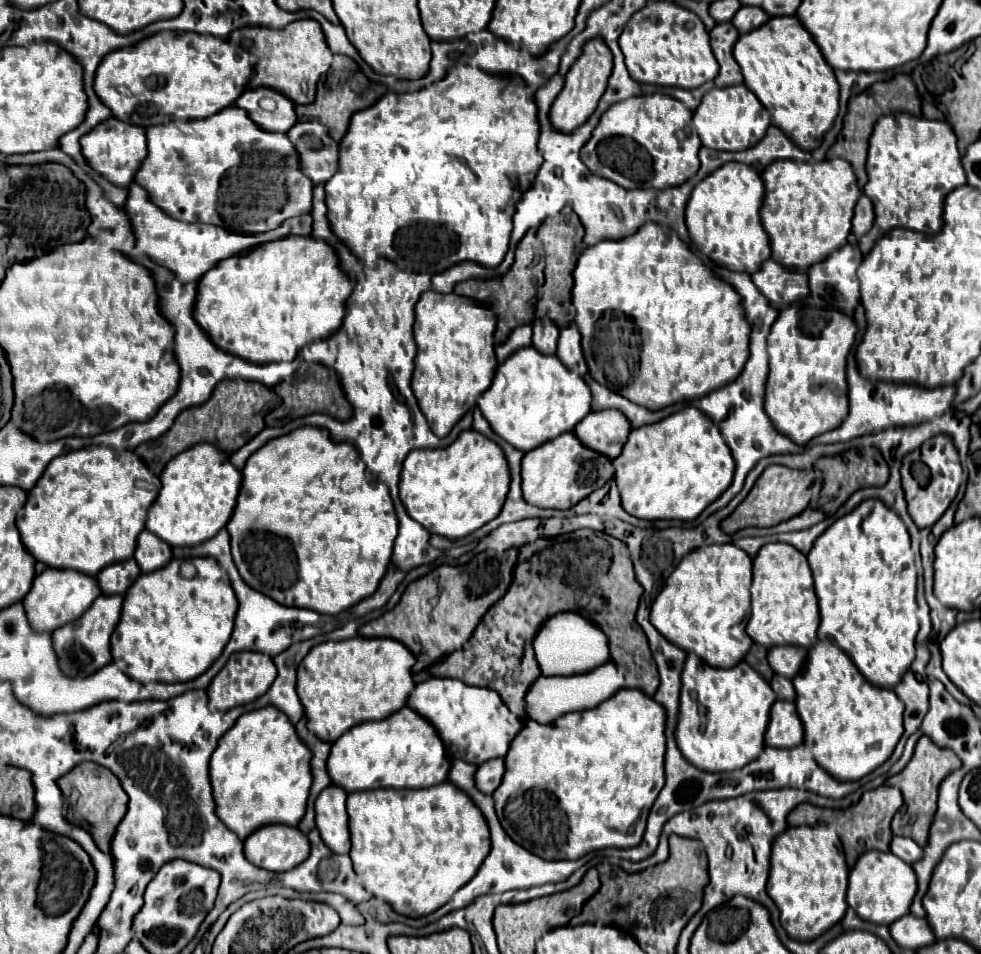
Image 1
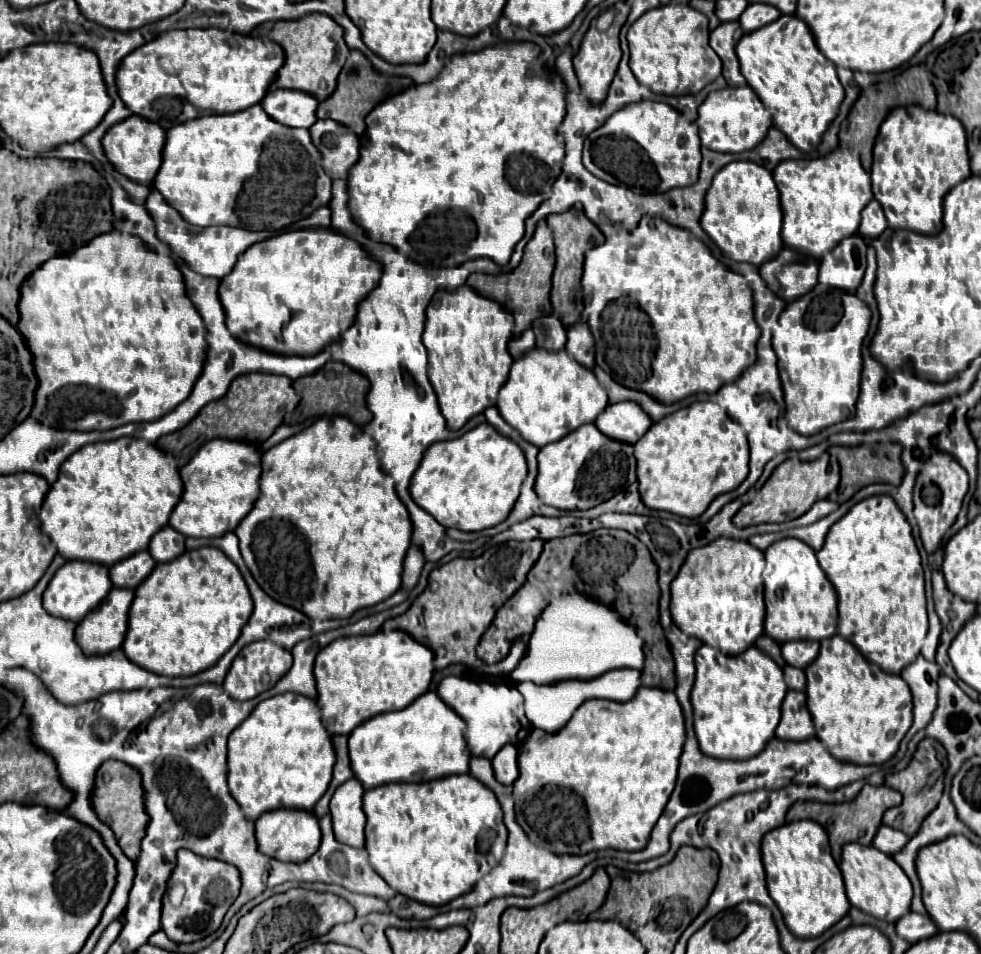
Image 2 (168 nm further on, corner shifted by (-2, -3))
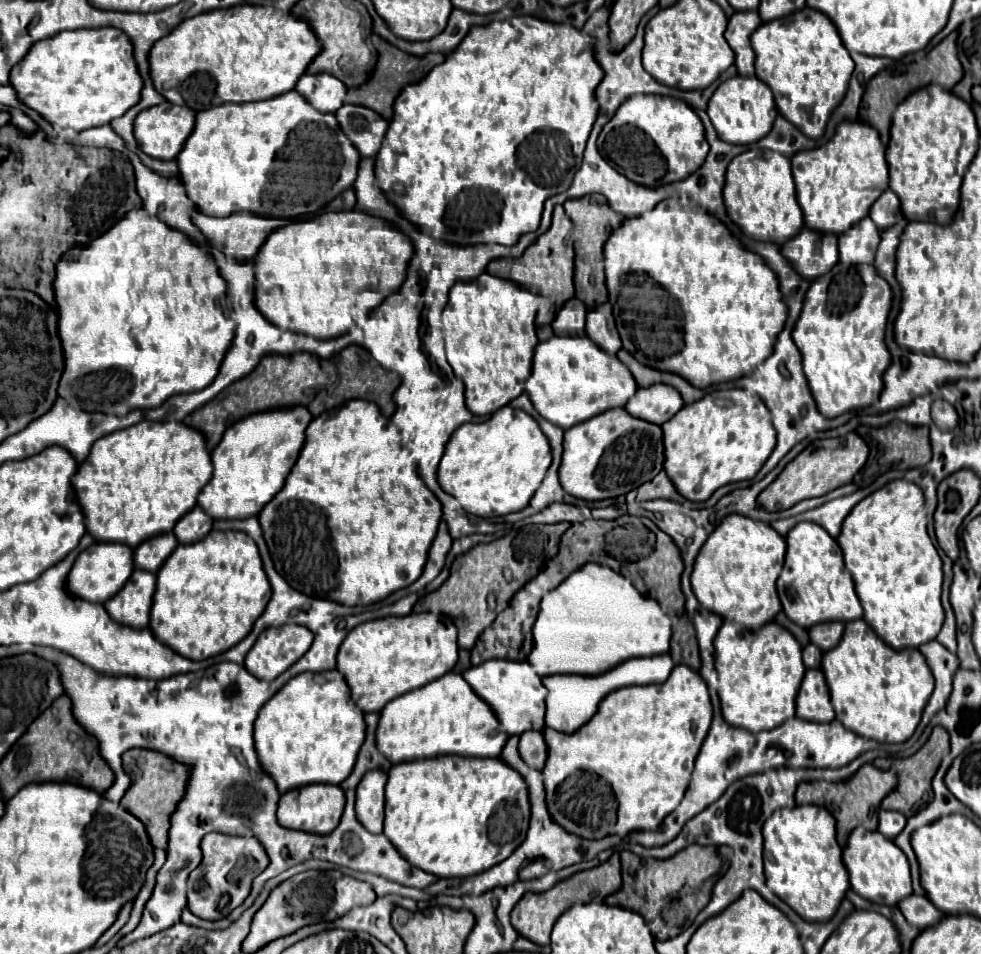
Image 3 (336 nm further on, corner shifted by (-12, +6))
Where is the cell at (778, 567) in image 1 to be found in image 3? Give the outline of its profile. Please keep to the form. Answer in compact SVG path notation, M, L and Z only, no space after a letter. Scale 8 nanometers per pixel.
M800 522L788 532L786 562L776 586L786 616L802 628L812 628L822 622L850 622L862 618L862 606L854 592L852 576L844 566L842 550L838 542L814 522Z

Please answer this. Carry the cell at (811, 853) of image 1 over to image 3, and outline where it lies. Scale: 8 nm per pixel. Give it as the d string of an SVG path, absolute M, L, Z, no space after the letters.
M804 804L776 810L762 828L764 834L764 874L770 890L794 908L804 920L824 922L836 914L840 900L850 890L842 848L836 842L836 820L820 806Z

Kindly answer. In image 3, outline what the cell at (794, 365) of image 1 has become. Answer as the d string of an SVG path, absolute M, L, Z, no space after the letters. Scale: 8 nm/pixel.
M836 264L828 274L816 278L810 284L804 296L802 312L792 330L792 340L802 354L802 370L808 380L808 388L824 418L836 418L844 412L866 408L880 396L882 374L890 364L890 352L886 350L884 344L884 330L890 304L892 304L892 290L888 282L878 276L874 266Z

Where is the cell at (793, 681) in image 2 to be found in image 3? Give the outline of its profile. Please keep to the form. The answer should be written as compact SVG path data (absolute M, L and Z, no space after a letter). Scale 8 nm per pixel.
M810 644L810 646L806 646L806 648L802 650L802 658L804 658L804 666L806 666L808 670L812 670L812 668L820 668L822 650L820 650L818 646Z

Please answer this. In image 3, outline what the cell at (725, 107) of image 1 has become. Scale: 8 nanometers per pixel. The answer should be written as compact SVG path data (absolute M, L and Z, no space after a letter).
M734 76L734 78L728 78L726 82L722 82L716 88L716 92L712 94L706 112L712 120L718 136L730 144L758 142L760 138L764 138L770 132L770 128L778 116L778 108L774 104L772 90L754 76Z

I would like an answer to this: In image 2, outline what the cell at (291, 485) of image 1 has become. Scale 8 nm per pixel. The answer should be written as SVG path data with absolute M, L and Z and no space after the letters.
M324 417L312 423L308 429L300 431L298 435L292 435L272 447L262 457L262 477L260 477L260 497L254 503L254 509L242 519L242 523L234 531L240 539L240 551L250 567L254 579L258 585L276 601L290 605L302 613L306 613L314 621L324 619L348 619L352 613L364 607L372 607L390 595L394 595L402 585L402 569L404 569L404 557L412 541L412 521L406 505L398 499L394 489L394 479L382 471L378 453L376 453L376 441L368 437L358 425L354 425L348 417Z

